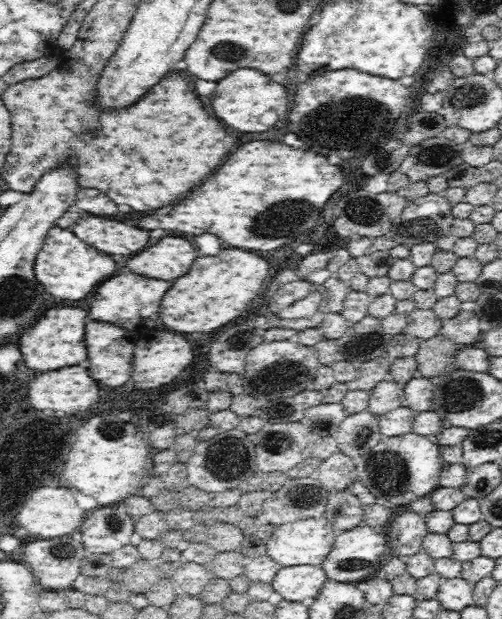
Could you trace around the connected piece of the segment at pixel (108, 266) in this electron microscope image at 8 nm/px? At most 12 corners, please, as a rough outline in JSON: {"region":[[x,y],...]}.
{"region":[[57,224],[36,256],[37,281],[83,299],[115,261]]}

